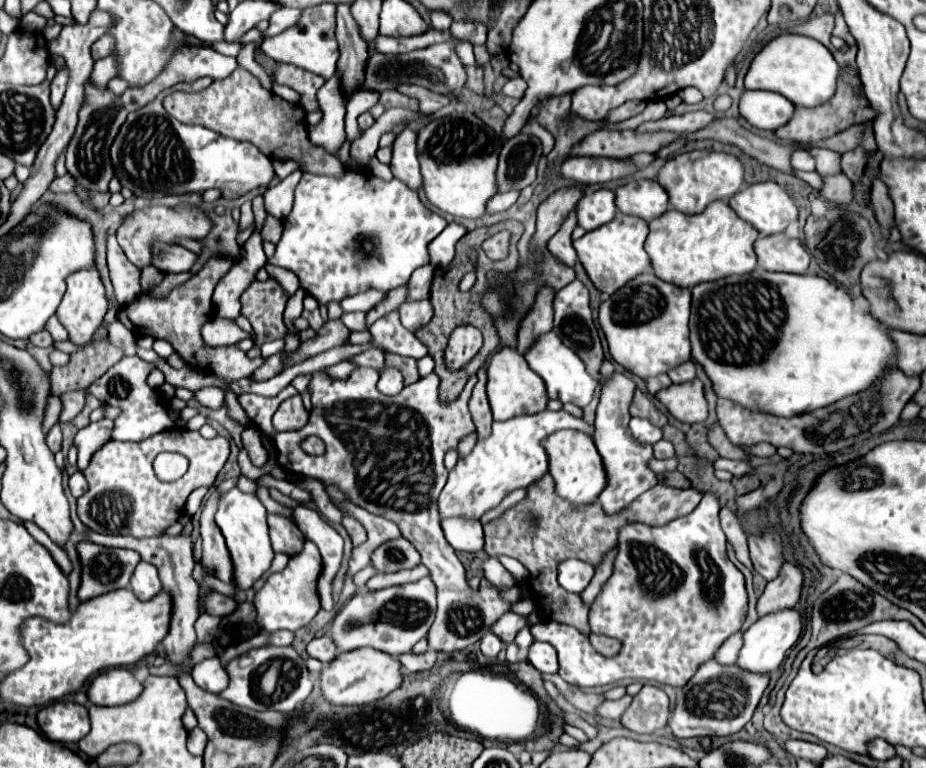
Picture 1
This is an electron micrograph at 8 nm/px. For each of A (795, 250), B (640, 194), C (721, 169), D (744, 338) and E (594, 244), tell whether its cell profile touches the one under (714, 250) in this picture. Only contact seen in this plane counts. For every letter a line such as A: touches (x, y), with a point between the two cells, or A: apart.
A: touches (755, 252)
B: touches (660, 214)
C: touches (701, 211)
D: touches (724, 276)
E: touches (646, 250)

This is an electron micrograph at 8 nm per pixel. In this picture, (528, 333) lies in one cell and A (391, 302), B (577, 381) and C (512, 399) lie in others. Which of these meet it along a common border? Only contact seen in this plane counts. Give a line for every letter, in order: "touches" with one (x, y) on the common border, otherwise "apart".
A: apart
B: touches (536, 339)
C: touches (519, 351)

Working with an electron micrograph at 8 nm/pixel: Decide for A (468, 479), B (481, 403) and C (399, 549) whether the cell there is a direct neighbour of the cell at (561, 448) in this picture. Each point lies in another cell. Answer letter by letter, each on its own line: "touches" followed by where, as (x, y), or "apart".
A: touches (553, 432)
B: apart
C: apart

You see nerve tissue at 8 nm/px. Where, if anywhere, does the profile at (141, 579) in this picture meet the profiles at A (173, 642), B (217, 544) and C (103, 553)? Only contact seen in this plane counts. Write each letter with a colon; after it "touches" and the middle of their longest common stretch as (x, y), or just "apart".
A: touches (157, 571)
B: apart
C: touches (133, 572)

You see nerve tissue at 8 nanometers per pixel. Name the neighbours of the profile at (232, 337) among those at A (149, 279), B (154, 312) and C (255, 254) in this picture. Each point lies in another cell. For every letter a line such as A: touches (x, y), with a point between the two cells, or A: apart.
A: apart
B: touches (206, 342)
C: touches (225, 317)

